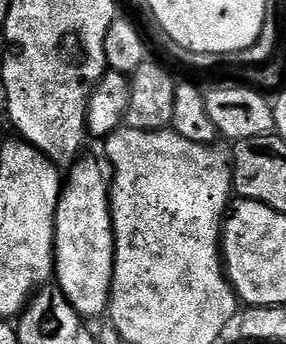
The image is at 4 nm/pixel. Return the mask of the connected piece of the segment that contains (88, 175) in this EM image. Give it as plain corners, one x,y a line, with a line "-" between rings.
80,158
71,168
55,211
55,283
80,318
97,317
108,310
115,264
110,184
93,159

